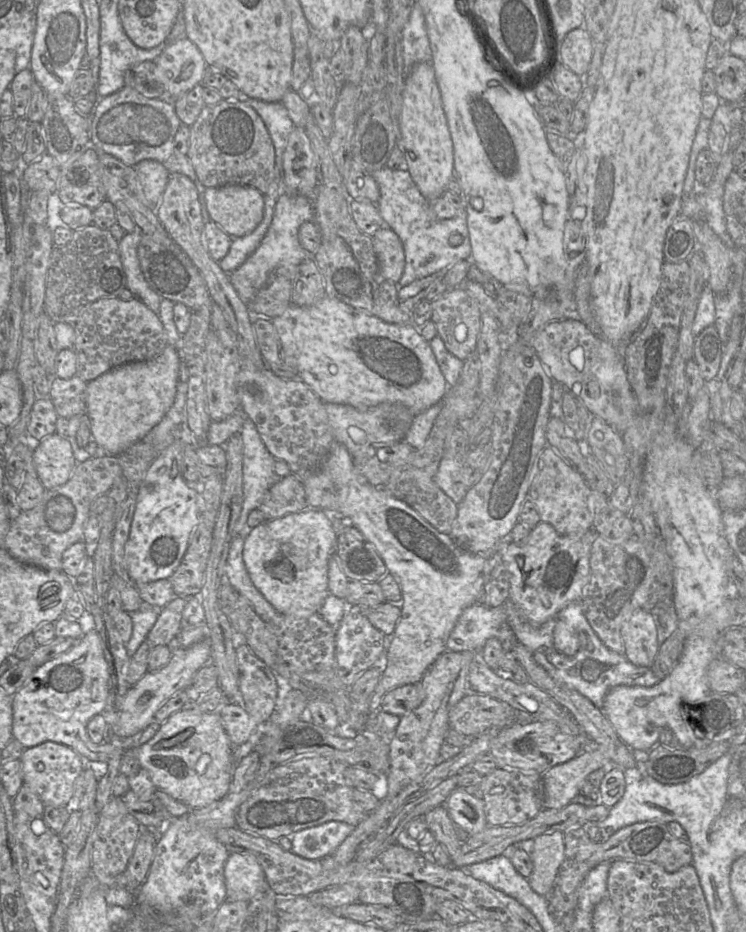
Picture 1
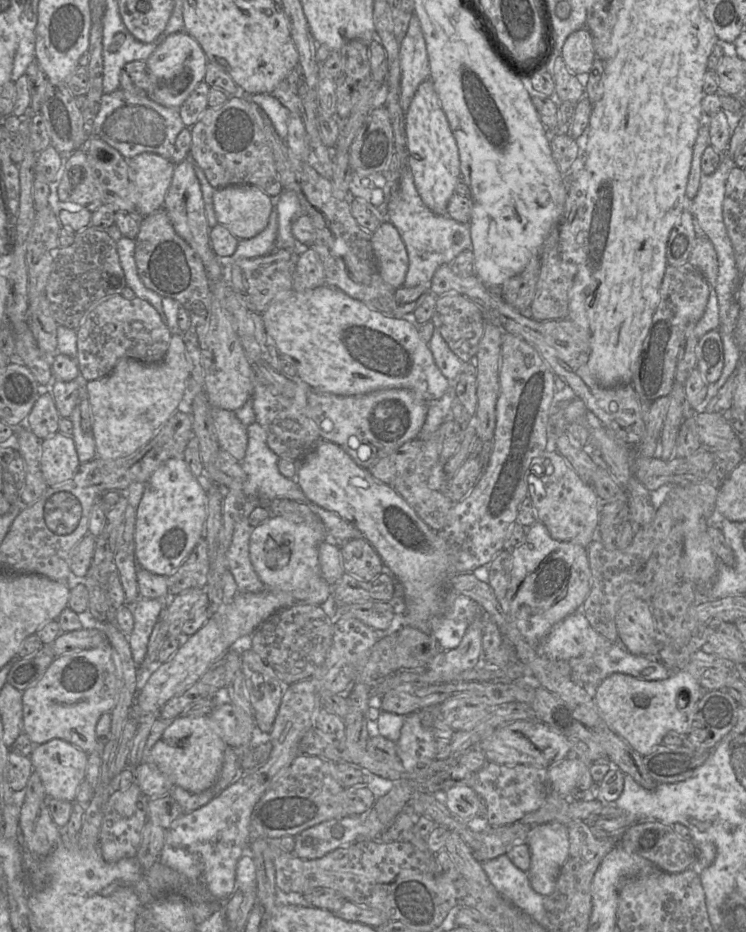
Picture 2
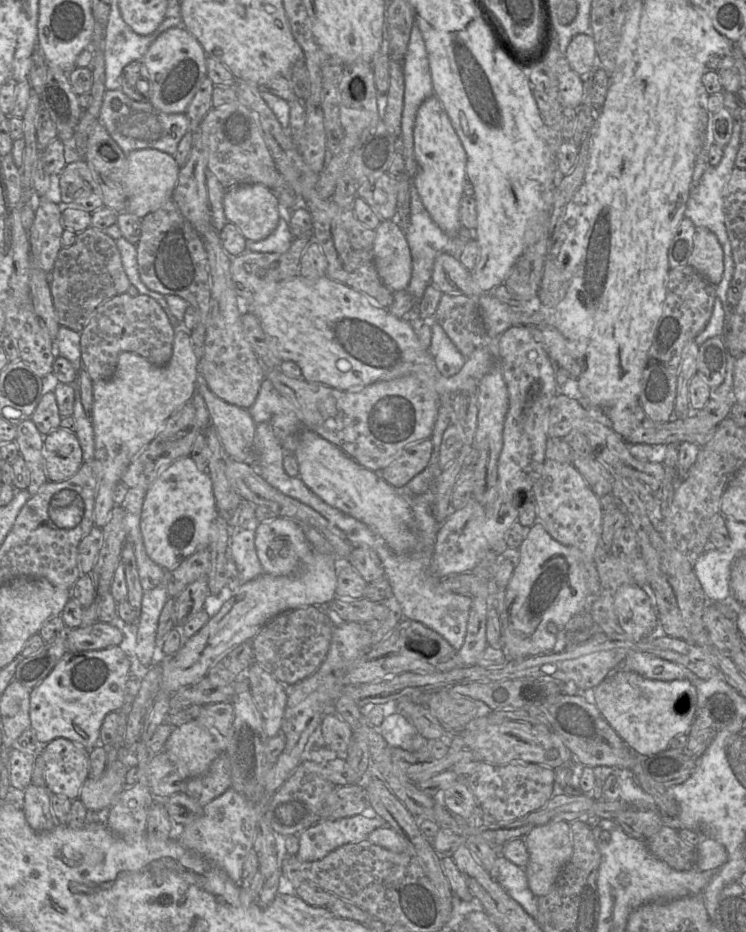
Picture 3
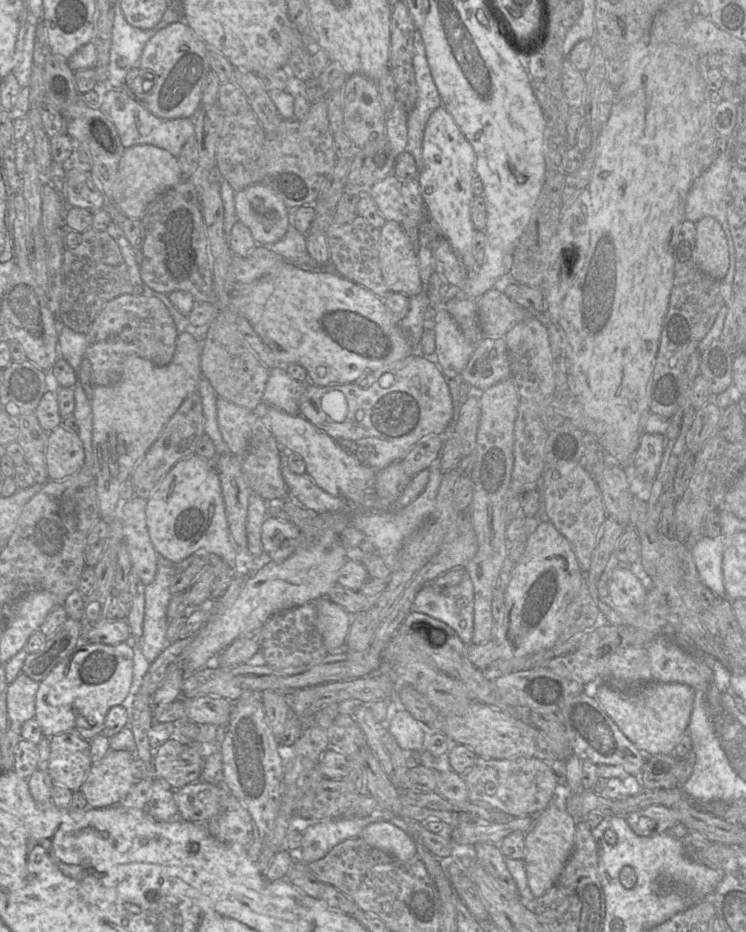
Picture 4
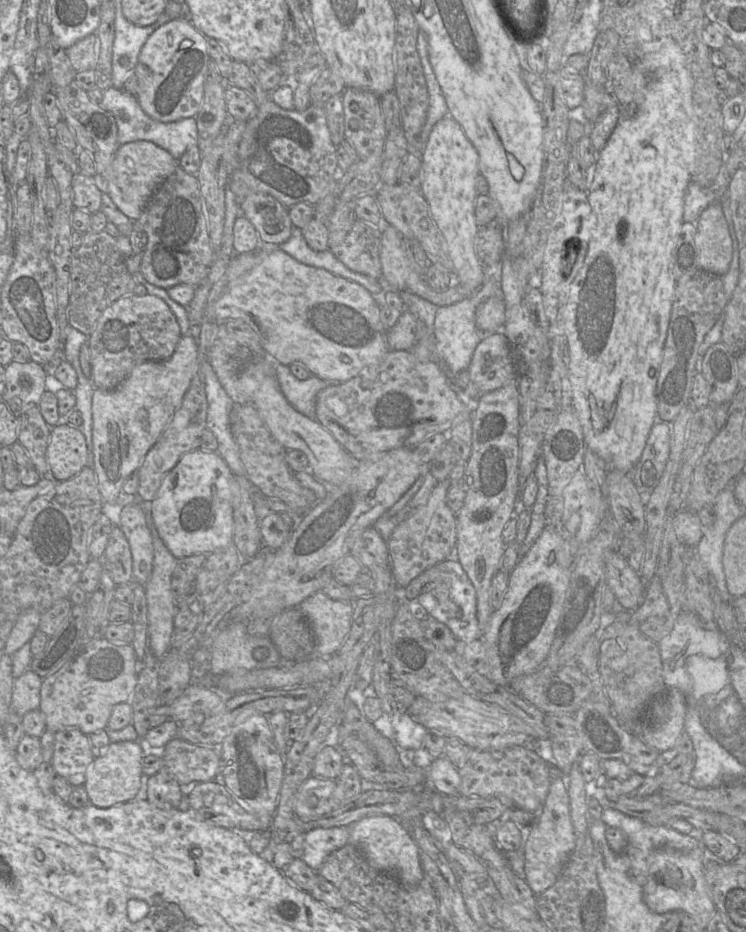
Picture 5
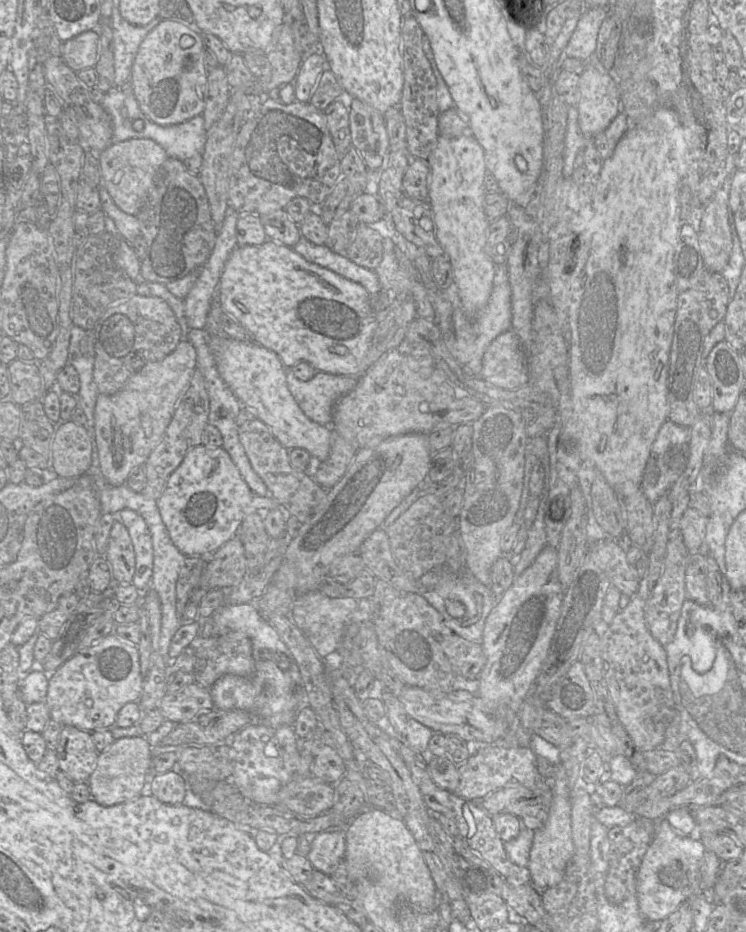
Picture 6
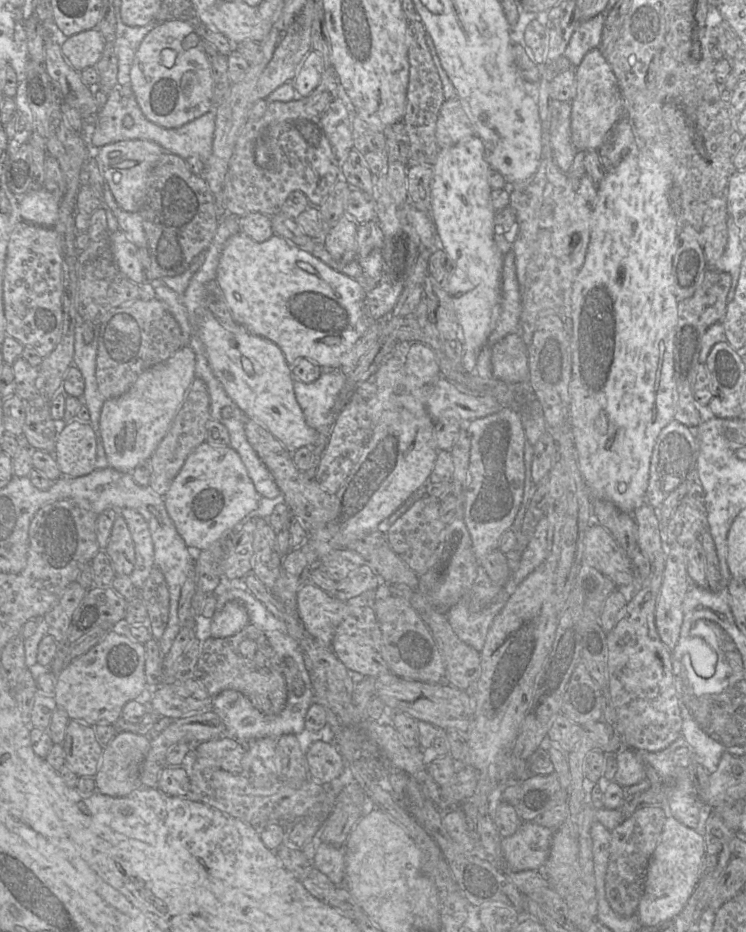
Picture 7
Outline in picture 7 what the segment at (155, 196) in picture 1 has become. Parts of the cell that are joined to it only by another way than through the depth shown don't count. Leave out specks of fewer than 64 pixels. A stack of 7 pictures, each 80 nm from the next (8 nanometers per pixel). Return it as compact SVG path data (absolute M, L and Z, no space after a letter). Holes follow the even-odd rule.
M123 140L93 150L95 154L92 156L97 159L104 180L119 207L126 212L138 212L146 199L150 173L165 151L148 140Z

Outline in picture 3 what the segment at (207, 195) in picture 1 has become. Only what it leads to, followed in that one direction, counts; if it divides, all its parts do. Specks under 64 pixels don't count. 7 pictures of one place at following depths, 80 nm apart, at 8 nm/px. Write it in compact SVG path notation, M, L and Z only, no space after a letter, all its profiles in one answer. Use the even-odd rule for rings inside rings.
M244 184L226 190L223 209L228 222L236 225L248 241L267 238L280 219L277 195L262 184Z

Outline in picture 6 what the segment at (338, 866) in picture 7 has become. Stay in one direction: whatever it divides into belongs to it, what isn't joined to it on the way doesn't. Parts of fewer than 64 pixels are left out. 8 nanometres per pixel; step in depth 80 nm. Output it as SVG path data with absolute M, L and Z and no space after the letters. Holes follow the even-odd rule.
M345 828L320 832L313 836L307 858L314 869L330 876L344 859L345 848Z

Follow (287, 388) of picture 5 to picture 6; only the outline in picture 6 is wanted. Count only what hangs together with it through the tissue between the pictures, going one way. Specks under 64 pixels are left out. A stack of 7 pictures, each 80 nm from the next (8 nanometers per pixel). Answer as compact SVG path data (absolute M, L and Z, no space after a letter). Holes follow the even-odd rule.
M285 367L285 375L287 387L300 409L309 419L323 426L331 425L336 402L352 391L359 381L358 375L336 375L323 371L316 371L311 379L302 381L289 367Z

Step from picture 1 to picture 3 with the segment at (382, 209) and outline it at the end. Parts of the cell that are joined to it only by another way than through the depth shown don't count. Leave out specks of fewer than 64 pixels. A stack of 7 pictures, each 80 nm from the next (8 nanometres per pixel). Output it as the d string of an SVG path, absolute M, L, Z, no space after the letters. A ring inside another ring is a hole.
M411 181L410 184L410 213L408 226L404 229L404 233L411 251L412 258L412 274L407 291L413 296L416 301L416 306L422 299L425 289L430 284L432 279L432 271L434 262L437 256L442 253L458 255L468 240L472 238L472 233L462 229L458 236L449 236L443 232L438 225L432 220L429 212L422 203L418 191Z

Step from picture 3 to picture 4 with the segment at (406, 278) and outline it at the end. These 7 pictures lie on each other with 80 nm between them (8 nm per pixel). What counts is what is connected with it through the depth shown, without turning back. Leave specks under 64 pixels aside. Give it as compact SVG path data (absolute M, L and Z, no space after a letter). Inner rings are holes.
M386 221L380 232L379 266L389 291L405 294L409 298L425 291L419 275L415 246L402 226L395 221Z

